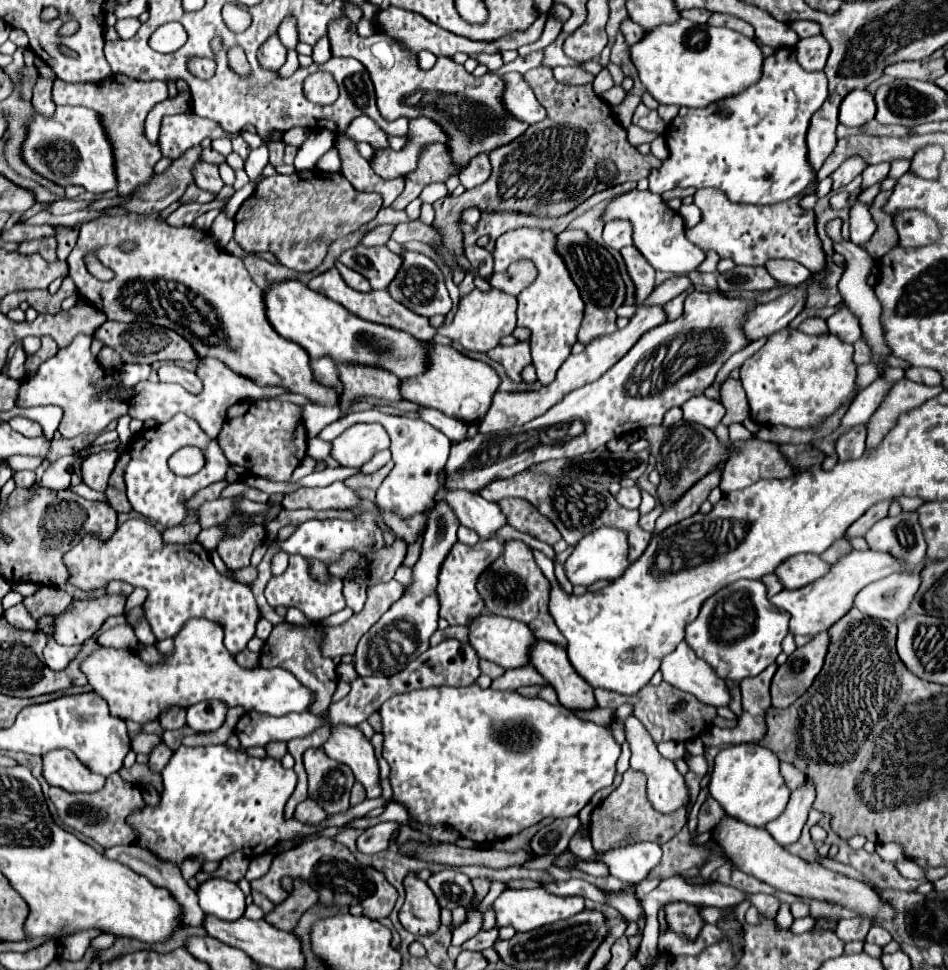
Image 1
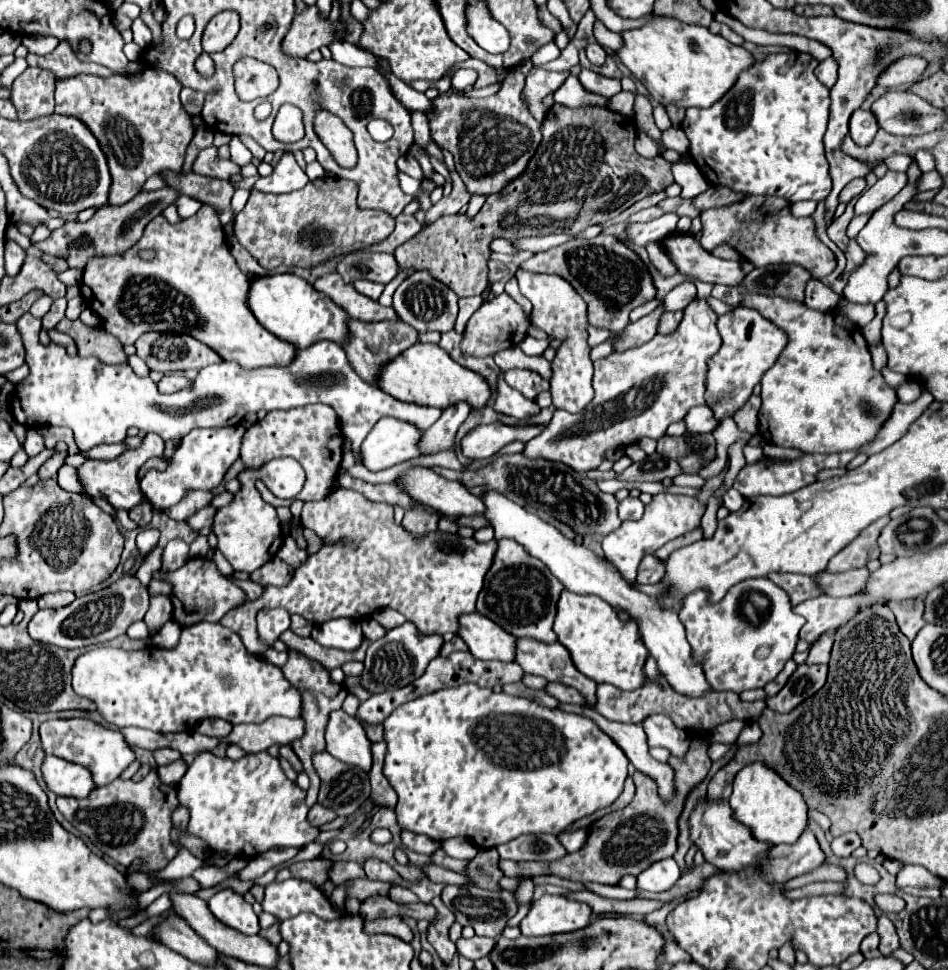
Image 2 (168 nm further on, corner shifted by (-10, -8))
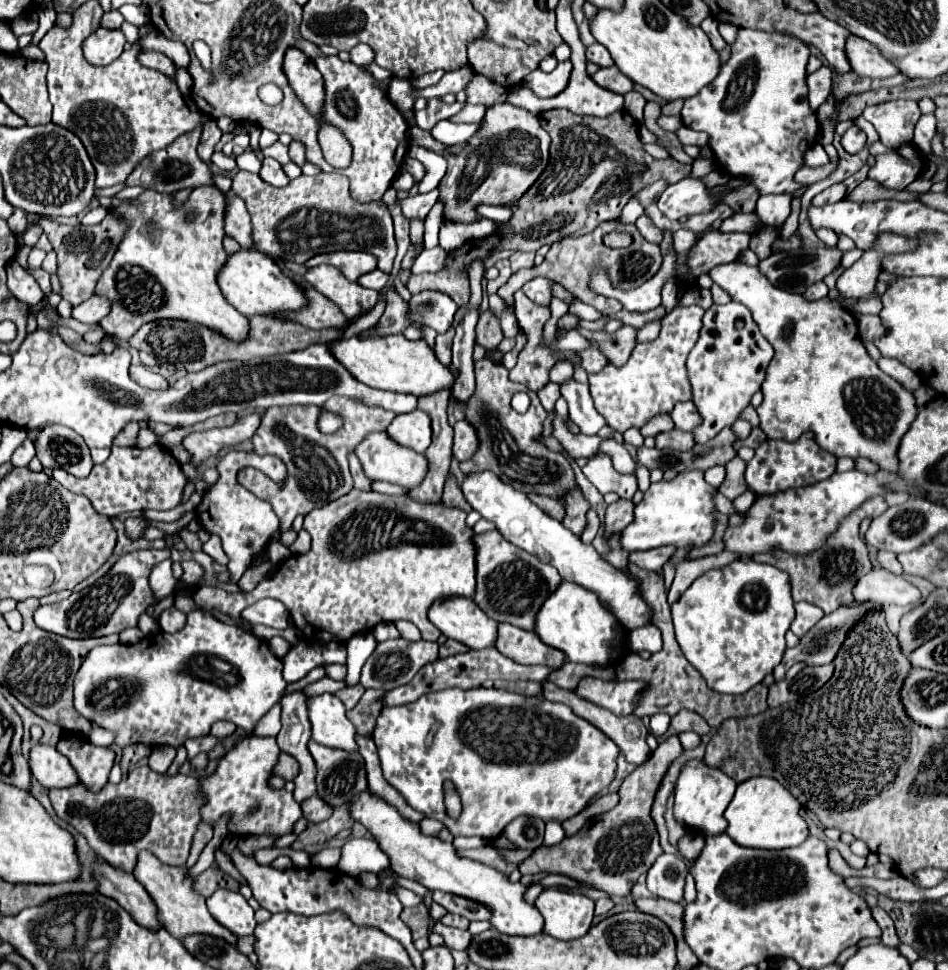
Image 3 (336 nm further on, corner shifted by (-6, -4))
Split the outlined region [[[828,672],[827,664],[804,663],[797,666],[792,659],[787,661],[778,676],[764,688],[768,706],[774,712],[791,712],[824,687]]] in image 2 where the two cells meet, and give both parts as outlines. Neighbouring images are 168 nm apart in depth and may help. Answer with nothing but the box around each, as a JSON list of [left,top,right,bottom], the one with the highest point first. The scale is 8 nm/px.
[[764,659,797,700],[768,663,829,713]]

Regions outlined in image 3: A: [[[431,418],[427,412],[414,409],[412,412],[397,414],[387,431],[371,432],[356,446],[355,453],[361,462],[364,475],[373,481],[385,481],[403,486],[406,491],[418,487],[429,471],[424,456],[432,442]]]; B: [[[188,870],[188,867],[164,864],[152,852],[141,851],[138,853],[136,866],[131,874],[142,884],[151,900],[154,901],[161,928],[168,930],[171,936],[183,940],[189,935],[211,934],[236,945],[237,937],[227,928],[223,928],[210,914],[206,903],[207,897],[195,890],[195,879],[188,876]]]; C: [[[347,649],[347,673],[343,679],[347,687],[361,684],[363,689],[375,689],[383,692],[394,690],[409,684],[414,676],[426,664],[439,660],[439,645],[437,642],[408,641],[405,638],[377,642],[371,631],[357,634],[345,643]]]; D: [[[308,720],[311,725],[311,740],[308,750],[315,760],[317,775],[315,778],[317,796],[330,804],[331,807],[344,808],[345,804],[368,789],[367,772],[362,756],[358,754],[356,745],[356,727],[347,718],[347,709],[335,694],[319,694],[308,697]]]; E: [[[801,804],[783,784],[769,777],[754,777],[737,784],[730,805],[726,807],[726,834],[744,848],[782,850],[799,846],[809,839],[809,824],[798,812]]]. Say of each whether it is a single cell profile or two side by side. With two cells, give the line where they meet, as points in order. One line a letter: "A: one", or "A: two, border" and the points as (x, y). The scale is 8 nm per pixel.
A: two, border (387, 430), (387, 433), (400, 444), (423, 453)
B: one
C: two, border (379, 642), (362, 664), (358, 677), (359, 682)
D: two, border (311, 740), (314, 739), (329, 747), (357, 751)
E: one

